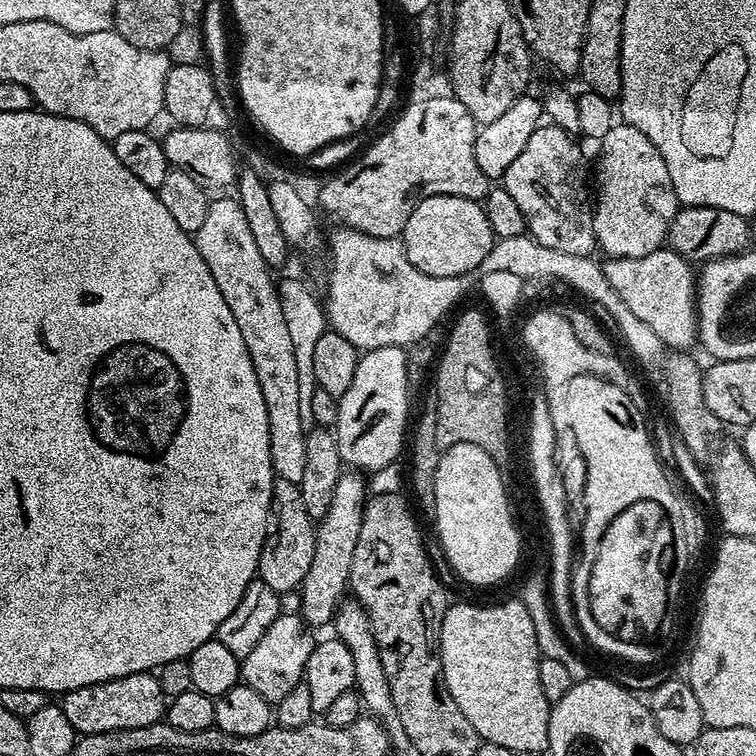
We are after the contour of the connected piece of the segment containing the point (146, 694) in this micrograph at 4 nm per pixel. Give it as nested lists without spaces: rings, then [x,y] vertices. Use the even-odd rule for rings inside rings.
[[[152,672],[126,674],[122,678],[70,690],[63,693],[59,706],[66,714],[70,726],[74,726],[80,736],[130,730],[130,726],[150,726],[164,720],[166,716],[166,697],[160,685],[160,677]]]

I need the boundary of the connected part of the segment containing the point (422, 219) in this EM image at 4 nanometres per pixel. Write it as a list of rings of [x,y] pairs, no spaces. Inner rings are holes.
[[[425,196],[416,203],[402,233],[410,262],[428,276],[467,276],[475,273],[494,243],[490,222],[477,201],[457,196]]]

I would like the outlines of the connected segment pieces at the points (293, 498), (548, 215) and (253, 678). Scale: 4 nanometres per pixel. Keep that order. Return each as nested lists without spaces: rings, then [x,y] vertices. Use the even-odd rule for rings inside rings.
[[[279,478],[272,481],[272,512],[274,513],[274,539],[270,547],[260,556],[258,578],[270,586],[270,590],[279,593],[293,592],[314,562],[314,542],[316,541],[316,524],[306,514],[306,502],[302,502],[300,485],[286,482]],[[276,536],[276,541],[275,540]]]
[[[544,122],[530,134],[522,154],[506,170],[502,178],[502,187],[518,202],[518,210],[524,215],[527,231],[533,240],[551,250],[560,250],[565,254],[591,257],[597,251],[594,222],[592,221],[593,201],[590,199],[590,164],[584,161],[581,141],[573,133],[558,126]]]
[[[281,615],[262,634],[262,642],[254,646],[254,650],[242,661],[242,680],[249,684],[262,698],[266,698],[269,704],[279,704],[294,686],[301,684],[306,670],[306,662],[310,662],[310,654],[316,649],[317,637],[312,637],[313,629],[304,623],[304,617],[297,615]]]

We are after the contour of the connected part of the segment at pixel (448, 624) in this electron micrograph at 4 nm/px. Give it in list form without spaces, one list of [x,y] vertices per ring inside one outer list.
[[[519,599],[508,600],[505,604],[456,604],[446,610],[444,621],[440,627],[440,673],[444,675],[444,684],[448,693],[458,702],[458,710],[466,714],[470,726],[474,726],[477,737],[481,741],[506,746],[506,750],[514,750],[517,754],[524,752],[544,752],[548,747],[548,723],[550,722],[550,705],[546,694],[542,694],[542,685],[538,683],[538,662],[542,653],[538,646],[538,638],[534,634],[534,622],[530,622],[530,614]]]

